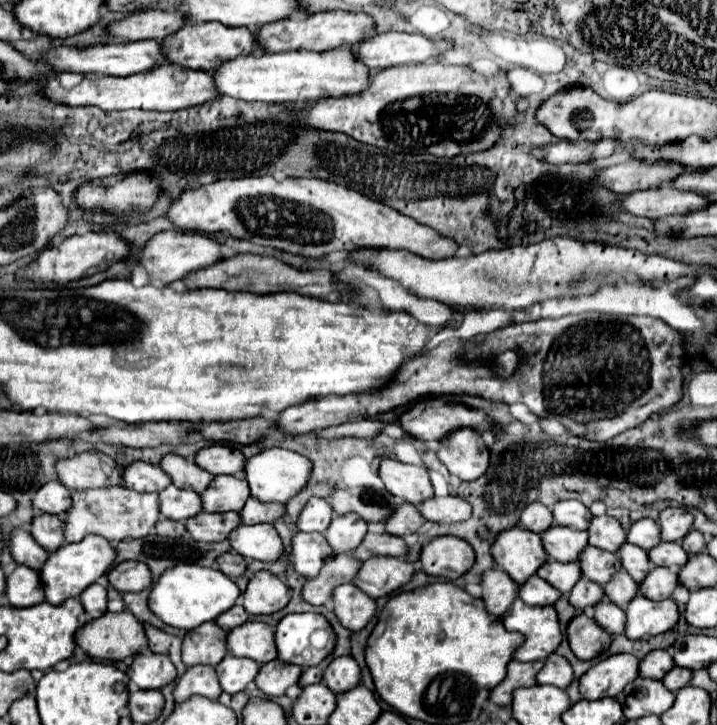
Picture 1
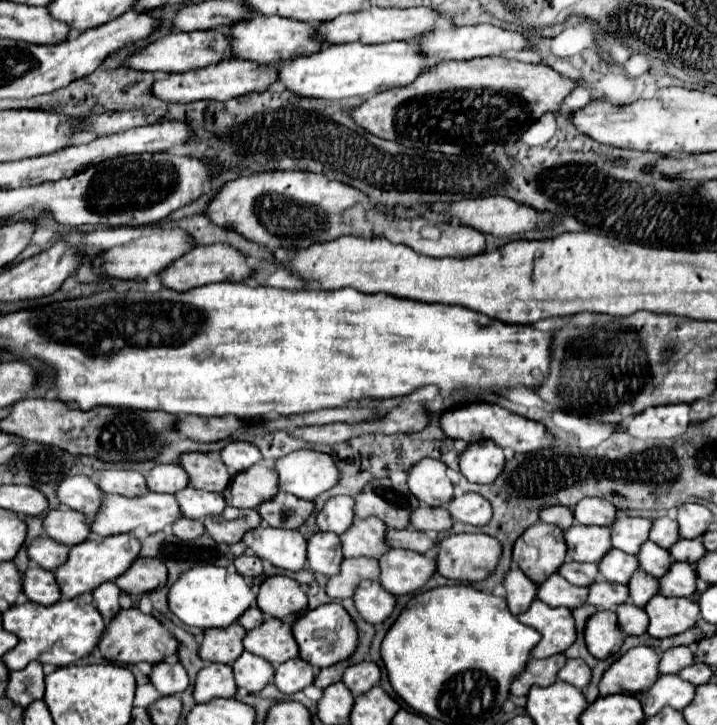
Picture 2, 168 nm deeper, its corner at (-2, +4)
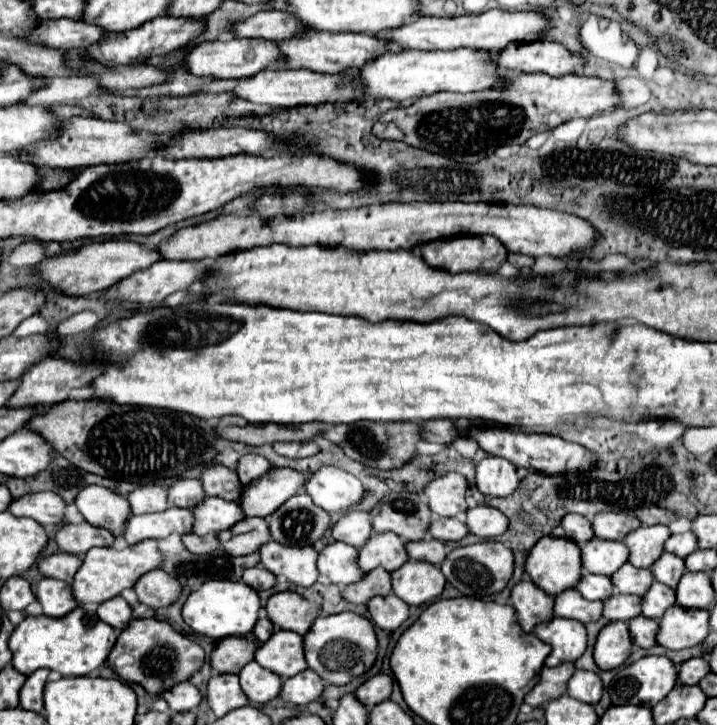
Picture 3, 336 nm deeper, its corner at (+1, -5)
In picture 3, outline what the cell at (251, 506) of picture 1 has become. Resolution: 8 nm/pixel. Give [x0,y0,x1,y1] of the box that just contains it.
[271,494,331,546]

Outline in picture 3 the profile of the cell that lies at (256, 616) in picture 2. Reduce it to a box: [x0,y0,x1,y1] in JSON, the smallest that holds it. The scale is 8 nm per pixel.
[253,610,275,642]

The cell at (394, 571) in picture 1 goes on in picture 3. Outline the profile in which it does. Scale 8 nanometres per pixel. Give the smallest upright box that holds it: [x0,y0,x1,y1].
[391,560,447,606]

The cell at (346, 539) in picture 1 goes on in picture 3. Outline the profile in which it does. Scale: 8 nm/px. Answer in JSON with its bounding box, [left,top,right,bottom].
[359,534,409,572]

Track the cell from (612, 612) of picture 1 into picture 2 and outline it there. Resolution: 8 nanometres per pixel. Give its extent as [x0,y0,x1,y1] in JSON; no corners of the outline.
[616,603,648,635]

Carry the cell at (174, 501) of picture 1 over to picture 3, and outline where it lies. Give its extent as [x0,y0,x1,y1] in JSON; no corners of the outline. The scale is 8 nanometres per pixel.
[193,498,245,534]

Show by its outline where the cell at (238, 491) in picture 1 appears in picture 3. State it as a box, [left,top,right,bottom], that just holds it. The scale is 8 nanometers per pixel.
[241,468,305,516]

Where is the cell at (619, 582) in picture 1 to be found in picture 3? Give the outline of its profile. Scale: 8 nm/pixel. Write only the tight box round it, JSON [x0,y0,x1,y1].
[643,582,675,620]

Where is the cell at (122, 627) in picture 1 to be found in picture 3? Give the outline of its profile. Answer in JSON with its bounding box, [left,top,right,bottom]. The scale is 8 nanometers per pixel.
[107,618,205,696]

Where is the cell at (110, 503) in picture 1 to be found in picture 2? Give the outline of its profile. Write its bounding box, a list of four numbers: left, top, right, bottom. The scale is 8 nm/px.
[90,493,180,537]

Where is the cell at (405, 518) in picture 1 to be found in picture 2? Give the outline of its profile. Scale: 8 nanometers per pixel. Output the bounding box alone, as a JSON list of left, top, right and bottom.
[410,503,452,531]

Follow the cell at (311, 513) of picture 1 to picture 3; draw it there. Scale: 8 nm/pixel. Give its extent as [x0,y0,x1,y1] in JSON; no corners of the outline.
[333,510,373,548]

